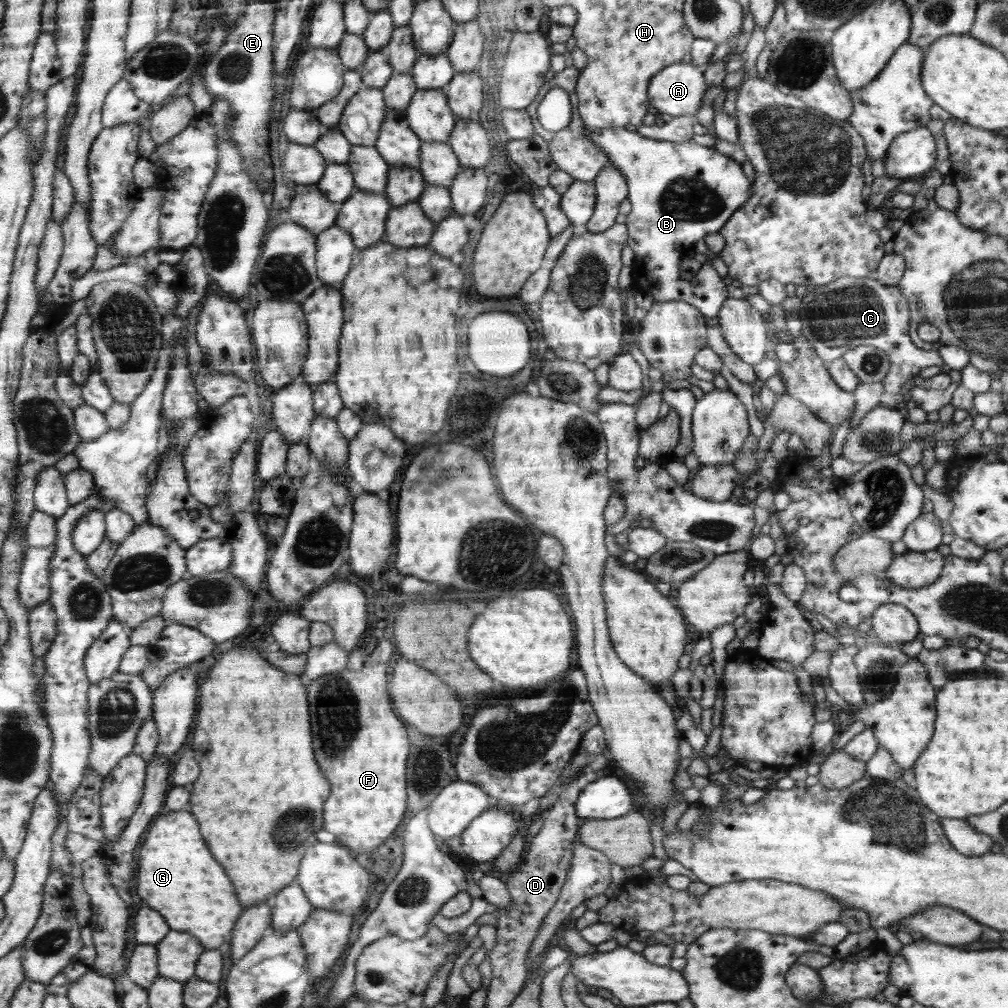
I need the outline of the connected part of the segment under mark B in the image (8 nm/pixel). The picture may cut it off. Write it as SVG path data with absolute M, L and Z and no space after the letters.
M587 126L587 134L591 135L591 141L595 142L599 148L606 150L610 161L619 168L620 172L623 172L624 179L628 180L630 189L628 190L628 200L632 204L632 212L628 216L623 217L623 221L628 230L630 231L630 237L628 238L628 246L634 251L634 259L632 262L632 283L630 288L636 293L644 294L644 296L652 296L655 302L664 302L666 300L682 300L686 303L697 308L697 310L707 320L707 326L716 326L719 324L718 314L720 308L722 308L723 302L729 297L728 286L723 281L723 277L718 274L718 271L714 268L712 260L707 256L707 260L701 263L700 270L698 270L696 276L690 281L682 280L679 271L679 264L681 263L685 251L690 249L699 240L704 239L710 234L715 234L730 220L732 214L738 211L740 207L744 205L750 199L750 180L746 178L746 174L742 172L742 166L736 162L735 159L731 159L729 155L725 155L721 151L717 151L715 147L710 146L698 146L698 144L692 144L692 140L686 142L670 142L669 140L654 140L627 130L626 127L612 127L612 128L596 128Z

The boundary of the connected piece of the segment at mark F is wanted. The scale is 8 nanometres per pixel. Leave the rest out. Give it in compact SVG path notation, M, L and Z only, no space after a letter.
M384 640L366 657L361 670L344 668L324 674L306 688L312 734L316 736L312 738L314 758L318 766L324 766L324 778L332 786L332 792L324 802L324 830L332 832L336 842L352 850L374 850L380 842L384 844L406 812L406 758L410 744L406 728L394 714L386 692L386 662L392 654L394 646Z

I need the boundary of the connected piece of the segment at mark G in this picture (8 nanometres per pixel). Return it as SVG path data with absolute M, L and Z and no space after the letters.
M170 812L153 822L148 830L148 840L145 840L141 848L137 892L141 895L142 903L148 902L148 907L159 911L171 930L187 931L196 936L205 950L218 948L224 943L230 944L234 938L235 925L244 911L243 906L238 904L234 886L224 868L212 858L204 838L200 836L196 818L190 812Z

